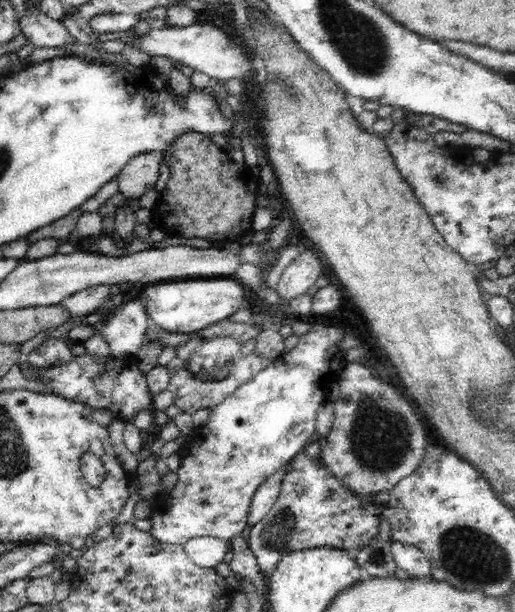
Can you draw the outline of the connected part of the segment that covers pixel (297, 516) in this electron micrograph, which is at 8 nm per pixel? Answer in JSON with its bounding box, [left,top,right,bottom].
[247,450,383,576]

